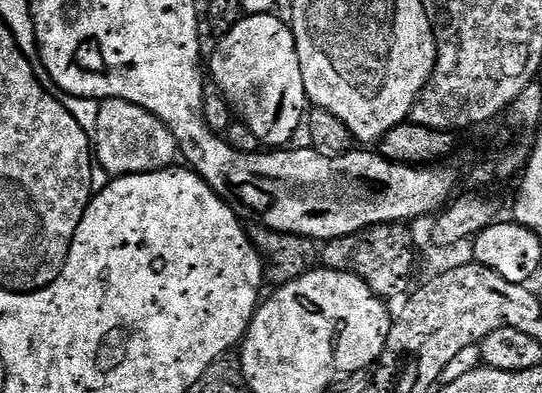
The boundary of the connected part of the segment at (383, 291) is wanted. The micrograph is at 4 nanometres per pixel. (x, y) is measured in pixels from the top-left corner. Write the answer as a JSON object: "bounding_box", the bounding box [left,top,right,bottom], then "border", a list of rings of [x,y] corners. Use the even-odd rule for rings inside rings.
{"bounding_box":[320,223,414,316],"border":[[[377,223],[363,231],[329,240],[320,251],[321,266],[359,275],[385,302],[391,316],[404,313],[404,305],[412,291],[410,274],[414,271],[414,235],[408,228],[406,223]]]}

